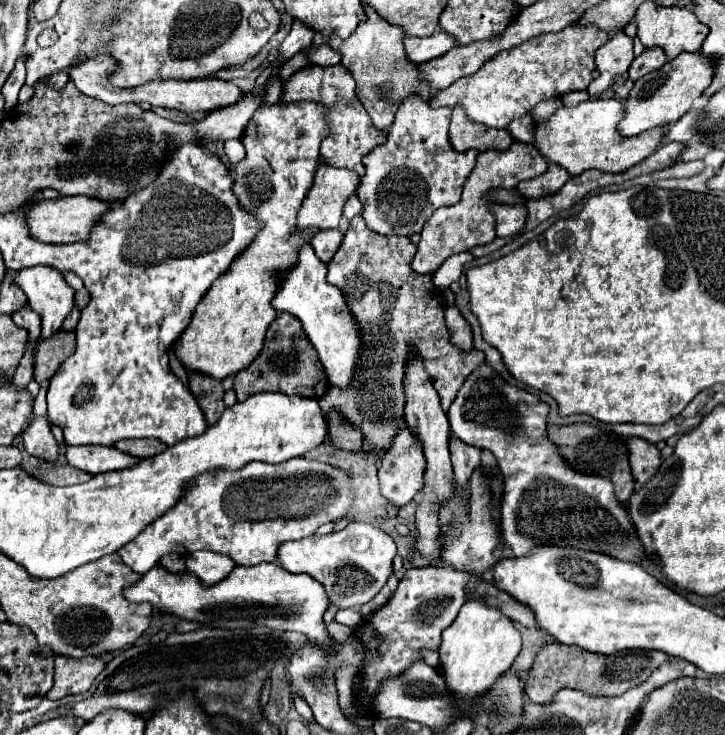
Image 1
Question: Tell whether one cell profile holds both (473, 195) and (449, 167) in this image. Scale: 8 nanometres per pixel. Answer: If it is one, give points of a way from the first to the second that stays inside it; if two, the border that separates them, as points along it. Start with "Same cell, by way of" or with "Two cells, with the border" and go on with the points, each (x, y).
Two cells, with the border (426, 224), (430, 216), (438, 211), (438, 208), (454, 206), (454, 204), (457, 204), (462, 199), (464, 184), (475, 168), (478, 153)

